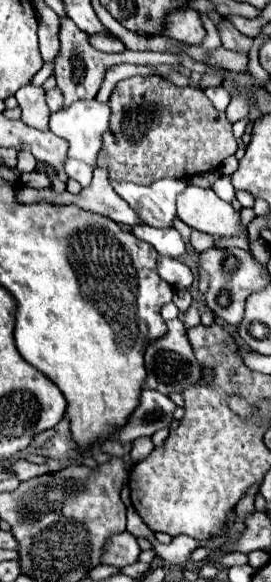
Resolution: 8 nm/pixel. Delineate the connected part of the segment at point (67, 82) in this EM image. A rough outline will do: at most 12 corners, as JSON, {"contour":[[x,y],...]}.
{"contour":[[69,17],[55,61],[63,109],[95,97],[119,63],[179,63],[169,53],[101,53]]}

